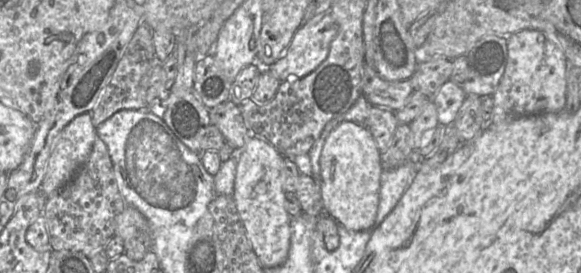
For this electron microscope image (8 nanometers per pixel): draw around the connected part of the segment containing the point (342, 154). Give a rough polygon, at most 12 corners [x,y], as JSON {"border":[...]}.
{"border":[[346,121],[320,156],[324,213],[350,231],[375,221],[381,152]]}

